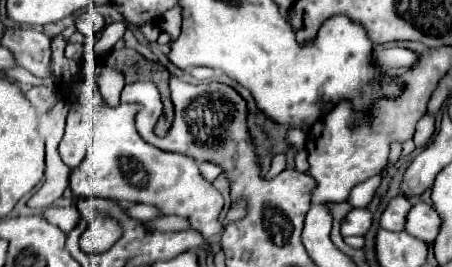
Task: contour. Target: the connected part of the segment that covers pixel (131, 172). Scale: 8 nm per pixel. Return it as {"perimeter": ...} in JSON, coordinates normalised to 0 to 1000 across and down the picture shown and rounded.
{"perimeter":[[[190,292],[186,322],[159,322],[159,345],[159,367],[177,382],[177,397],[199,404],[208,442],[208,494],[195,577],[181,614],[155,652],[155,704],[168,734],[243,742],[288,764],[332,764],[345,772],[363,809],[412,816],[420,854],[438,861],[451,891],[487,869],[482,809],[491,794],[496,749],[487,719],[447,667],[434,607],[420,584],[363,569],[345,547],[323,539],[296,479],[301,397],[235,397],[204,292]]]}

